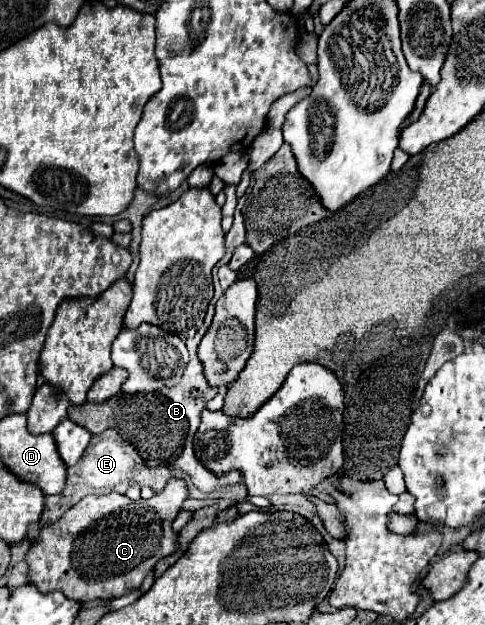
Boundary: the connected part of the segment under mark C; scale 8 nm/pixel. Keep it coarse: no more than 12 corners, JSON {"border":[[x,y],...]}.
{"border":[[186,482],[86,496],[42,528],[40,592],[120,598],[176,550]]}

